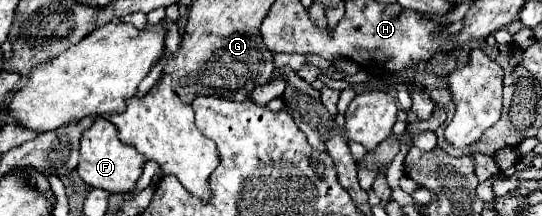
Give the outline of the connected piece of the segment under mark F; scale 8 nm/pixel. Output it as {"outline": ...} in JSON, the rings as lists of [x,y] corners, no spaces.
{"outline":[[[105,118],[95,120],[93,126],[81,138],[81,154],[79,154],[77,172],[93,188],[101,188],[111,194],[131,192],[139,176],[143,174],[143,164],[145,164],[145,156],[141,156],[141,152],[137,152],[131,144],[121,142],[117,136],[117,128]]]}

